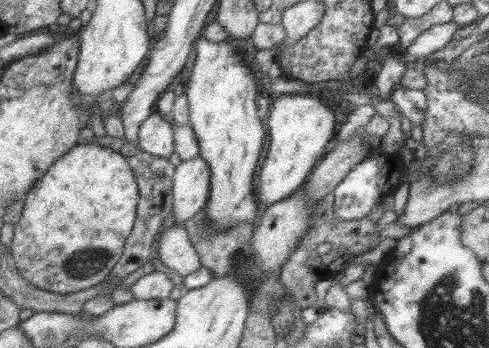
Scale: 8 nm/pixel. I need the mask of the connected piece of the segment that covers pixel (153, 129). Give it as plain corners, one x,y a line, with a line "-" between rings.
155,111
140,129
140,148
169,159
176,153
176,129
172,120

